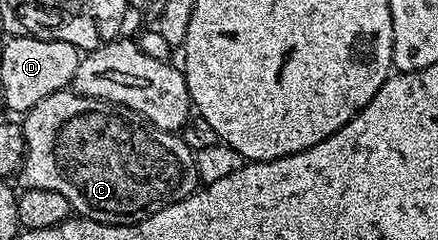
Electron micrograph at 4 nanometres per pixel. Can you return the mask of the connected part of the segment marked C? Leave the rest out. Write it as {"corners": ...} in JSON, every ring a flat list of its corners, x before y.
{"corners":[[65,90,50,94,50,98,42,98,38,106,31,108,22,120,24,136,24,155,23,164,18,173,18,180,24,188,41,188,42,190,58,190,58,194,66,197,66,202,70,202,73,213,77,217,93,220,99,224,137,224,170,206,179,200,185,200,197,191,200,184,200,175,196,169,196,154,193,145,188,145,183,140,183,135,167,132,161,128,154,127,145,121,143,116,137,112,132,112,122,104,111,104,105,100,95,99,93,97,82,96,75,90]]}

